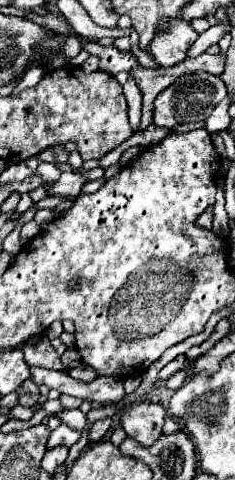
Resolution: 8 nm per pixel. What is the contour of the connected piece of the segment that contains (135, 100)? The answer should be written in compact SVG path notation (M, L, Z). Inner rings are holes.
M130 73L128 83L123 86L123 93L128 105L130 125L133 131L137 132L142 116L142 94Z

